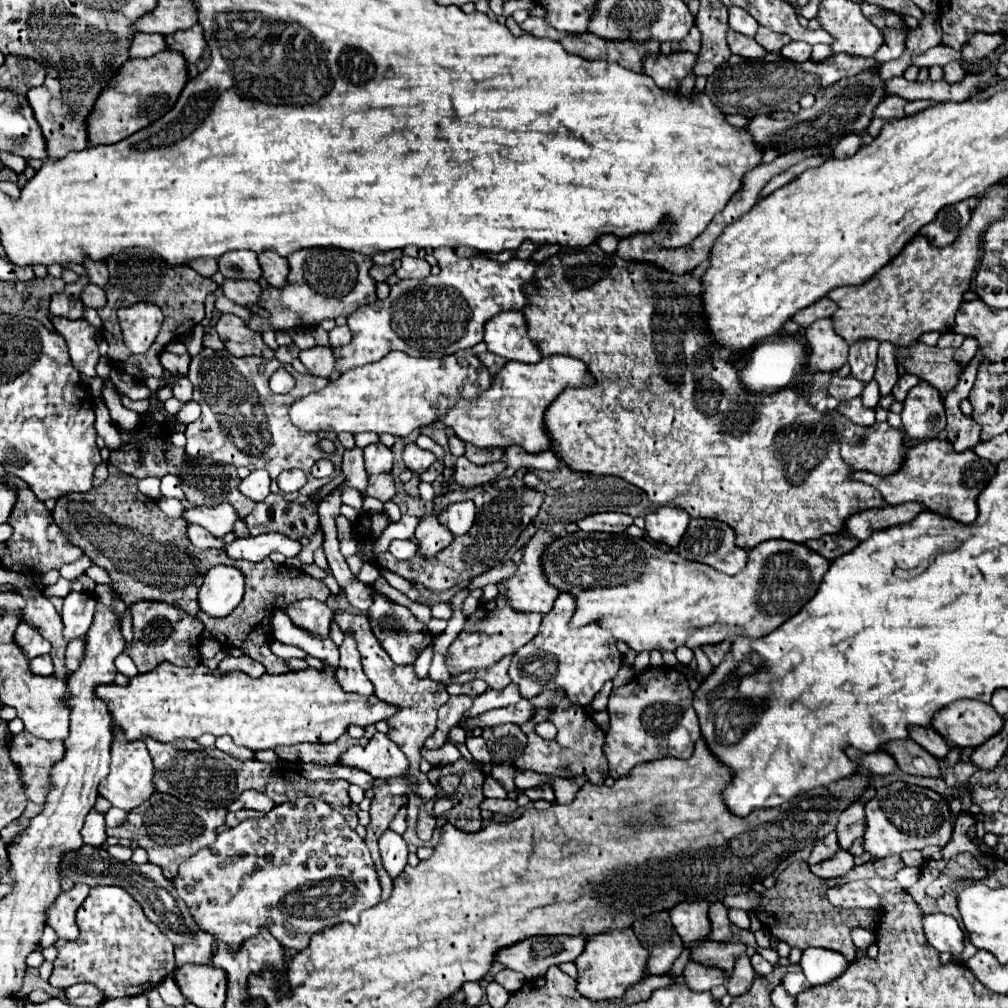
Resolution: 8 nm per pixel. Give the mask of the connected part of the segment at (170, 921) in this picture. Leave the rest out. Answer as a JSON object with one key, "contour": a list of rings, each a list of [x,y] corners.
{"contour":[[[82,845],[78,851],[62,857],[60,875],[70,877],[74,883],[86,883],[90,887],[96,887],[96,885],[124,887],[140,903],[146,917],[152,923],[156,923],[168,939],[172,939],[172,943],[176,947],[176,967],[182,967],[186,963],[208,963],[210,961],[214,939],[208,933],[202,933],[196,929],[196,923],[188,915],[184,901],[176,897],[176,889],[172,887],[172,881],[166,879],[156,865],[152,865],[152,863],[136,865],[132,861],[120,863],[118,859],[112,859],[108,855],[108,851],[102,851],[100,847]]]}

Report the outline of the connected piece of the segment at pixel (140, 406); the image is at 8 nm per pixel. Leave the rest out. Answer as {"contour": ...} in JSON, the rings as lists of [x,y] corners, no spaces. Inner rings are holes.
{"contour":[[[120,394],[120,398],[126,408],[135,411],[140,415],[143,415],[151,410],[150,398],[134,401],[124,397],[122,394]]]}

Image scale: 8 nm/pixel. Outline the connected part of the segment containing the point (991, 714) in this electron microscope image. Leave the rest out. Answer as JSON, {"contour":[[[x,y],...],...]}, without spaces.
{"contour":[[[954,701],[940,709],[930,723],[946,741],[964,749],[978,747],[1002,729],[1002,717],[982,701]]]}

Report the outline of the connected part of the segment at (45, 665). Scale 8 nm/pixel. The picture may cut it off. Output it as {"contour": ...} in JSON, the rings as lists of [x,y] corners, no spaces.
{"contour":[[[42,655],[42,657],[34,657],[30,661],[30,671],[34,675],[52,675],[54,673],[54,665],[50,655]]]}

